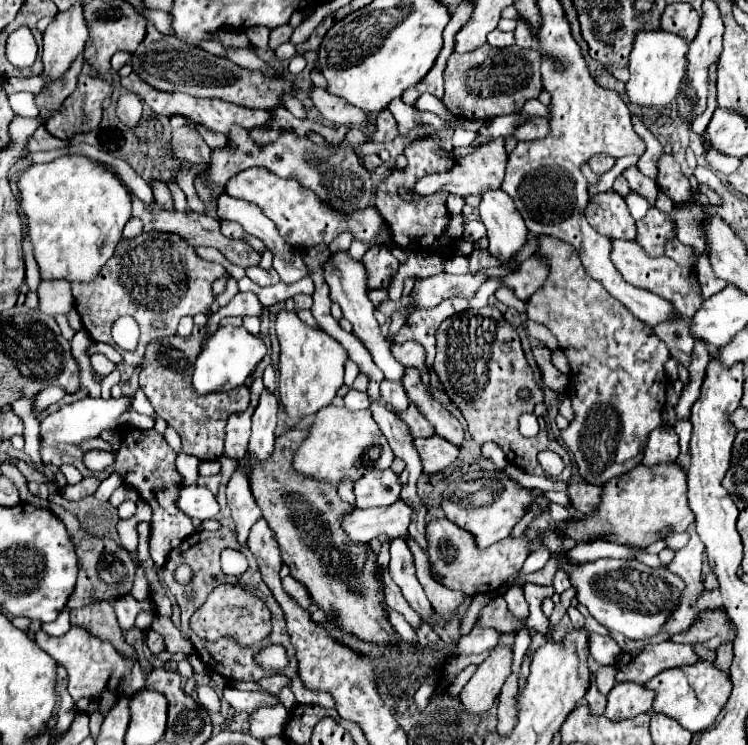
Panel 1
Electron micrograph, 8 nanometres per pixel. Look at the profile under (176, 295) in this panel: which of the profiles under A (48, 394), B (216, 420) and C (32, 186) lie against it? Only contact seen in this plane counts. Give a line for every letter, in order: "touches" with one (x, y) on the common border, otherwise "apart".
A: apart
B: touches (149, 342)
C: touches (101, 267)

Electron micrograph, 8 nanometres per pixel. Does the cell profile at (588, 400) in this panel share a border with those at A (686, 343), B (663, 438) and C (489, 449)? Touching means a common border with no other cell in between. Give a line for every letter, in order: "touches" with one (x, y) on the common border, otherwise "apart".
A: touches (663, 341)
B: touches (647, 440)
C: apart

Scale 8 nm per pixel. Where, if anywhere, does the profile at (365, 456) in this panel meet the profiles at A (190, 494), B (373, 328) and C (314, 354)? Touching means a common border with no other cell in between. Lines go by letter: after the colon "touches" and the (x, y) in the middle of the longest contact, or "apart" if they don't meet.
A: apart
B: apart
C: touches (322, 408)

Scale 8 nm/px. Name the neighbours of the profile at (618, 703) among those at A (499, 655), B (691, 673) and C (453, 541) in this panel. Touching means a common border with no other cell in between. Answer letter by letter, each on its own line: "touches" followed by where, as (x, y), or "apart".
A: apart
B: touches (654, 697)
C: apart

